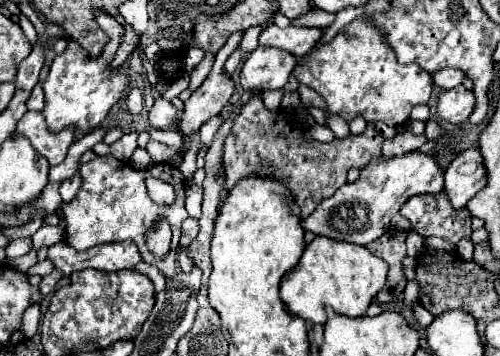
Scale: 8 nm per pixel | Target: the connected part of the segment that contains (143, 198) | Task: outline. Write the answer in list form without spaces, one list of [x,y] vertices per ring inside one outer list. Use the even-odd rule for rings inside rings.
[[[93,158],[91,162],[83,164],[79,174],[83,176],[83,190],[79,194],[61,206],[61,212],[67,220],[67,238],[65,242],[73,246],[75,250],[83,252],[91,246],[105,244],[105,242],[123,242],[123,240],[133,240],[147,264],[157,266],[167,278],[175,274],[175,260],[177,260],[177,250],[179,250],[179,236],[181,236],[181,222],[187,218],[187,210],[183,204],[183,178],[177,166],[171,164],[155,164],[149,170],[135,170],[127,162],[119,162],[115,158]],[[155,176],[169,180],[169,184],[175,188],[175,202],[167,206],[155,204],[145,190],[145,178]],[[159,218],[167,218],[173,230],[173,240],[171,240],[171,254],[165,258],[155,258],[153,252],[145,246],[147,242],[147,230],[151,230]]]

